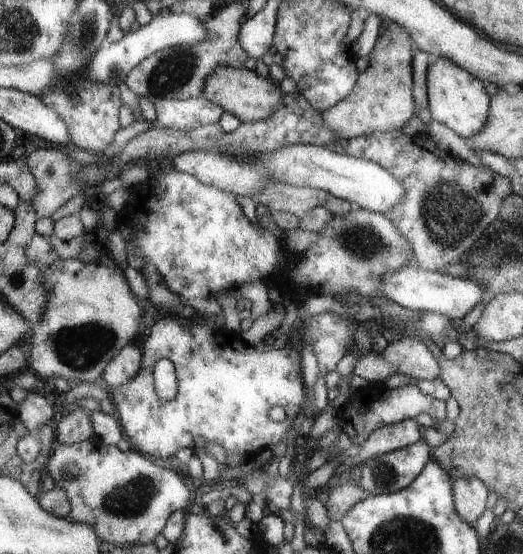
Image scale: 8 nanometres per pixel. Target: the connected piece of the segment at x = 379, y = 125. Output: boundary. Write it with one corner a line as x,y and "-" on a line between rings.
383,19
380,26
373,48
369,52
369,64
366,70
362,70
351,92
338,101
337,105
320,111
322,124
344,139
376,131
400,129
416,115
411,95
411,56
414,50
411,38
394,21

